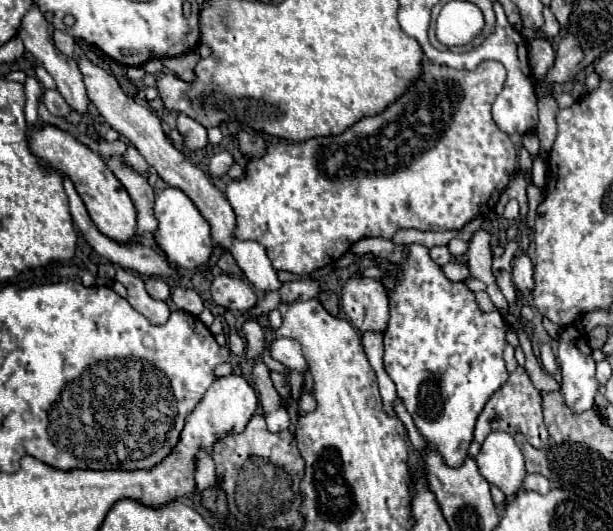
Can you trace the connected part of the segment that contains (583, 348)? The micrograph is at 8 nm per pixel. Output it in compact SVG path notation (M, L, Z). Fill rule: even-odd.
M567 326L559 336L557 360L561 366L561 396L563 402L573 412L591 410L593 398L597 394L595 362L591 358L591 348L587 336L575 328Z

